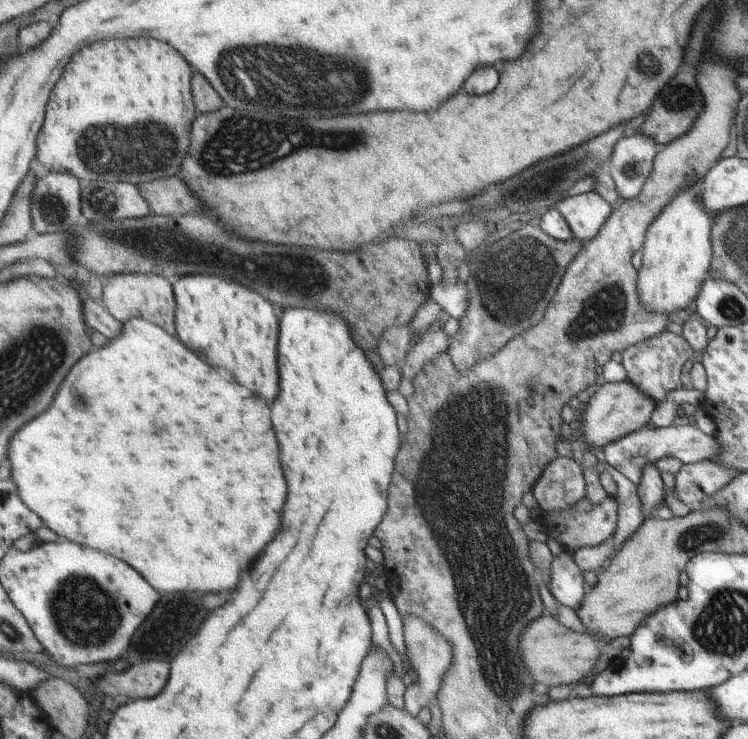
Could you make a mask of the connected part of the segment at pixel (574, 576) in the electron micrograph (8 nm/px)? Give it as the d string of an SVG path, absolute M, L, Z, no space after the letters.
M564 550L551 562L548 588L560 605L577 611L587 592L587 585L580 567L570 551Z

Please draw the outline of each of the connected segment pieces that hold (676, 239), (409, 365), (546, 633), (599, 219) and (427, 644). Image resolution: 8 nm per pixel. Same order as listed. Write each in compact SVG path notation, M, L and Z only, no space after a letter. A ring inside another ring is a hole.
M694 186L680 193L662 210L650 226L646 244L640 250L643 263L638 269L637 289L640 302L646 309L662 314L692 310L710 270L710 262L713 262L710 228L712 218Z
M443 330L426 331L416 337L404 364L400 367L402 378L413 382L424 364L440 356L441 352L448 352L449 343L449 336Z
M541 615L528 625L528 630L524 630L524 638L520 640L520 654L532 678L535 678L536 682L552 687L560 684L569 685L572 668L576 668L578 676L586 676L594 666L594 662L598 660L600 650L598 642L592 636L588 636L588 632L574 632L568 627L564 628L557 617ZM572 646L576 650L572 650ZM574 652L576 656L572 656Z
M595 190L580 195L566 196L555 204L573 236L579 242L598 236L614 209Z
M414 615L403 617L404 621L404 636L406 641L406 658L418 675L418 682L420 688L428 694L426 696L426 704L422 706L422 696L408 696L406 700L406 692L404 692L404 709L410 713L412 717L418 718L418 714L425 706L428 707L430 703L437 704L436 688L440 688L440 682L446 676L448 669L451 668L452 661L454 660L454 645L450 644L447 639L443 637L434 627L429 623L424 622L423 619Z

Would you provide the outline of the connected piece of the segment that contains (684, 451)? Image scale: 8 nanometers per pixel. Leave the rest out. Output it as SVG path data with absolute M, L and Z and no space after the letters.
M694 423L655 429L643 427L627 434L626 437L619 438L618 441L611 442L603 448L603 451L605 461L635 485L641 481L642 468L662 457L676 457L684 465L689 465L703 460L720 459L724 452L716 441L716 435L706 435Z

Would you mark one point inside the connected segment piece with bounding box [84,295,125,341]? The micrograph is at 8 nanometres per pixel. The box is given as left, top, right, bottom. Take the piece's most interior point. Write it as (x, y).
(99, 317)

